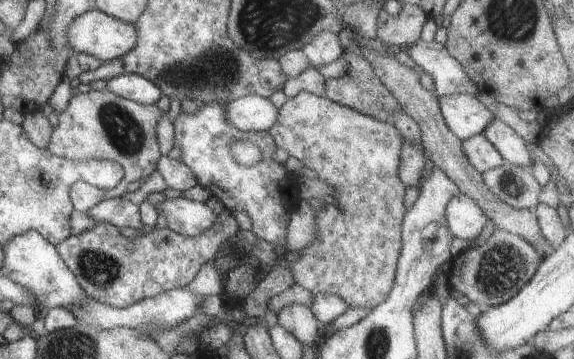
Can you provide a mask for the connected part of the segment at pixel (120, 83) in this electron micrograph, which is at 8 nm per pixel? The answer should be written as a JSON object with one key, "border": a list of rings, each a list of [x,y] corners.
{"border":[[[122,74],[107,81],[108,91],[114,95],[138,102],[156,104],[162,97],[161,89],[150,80],[136,74]]]}

